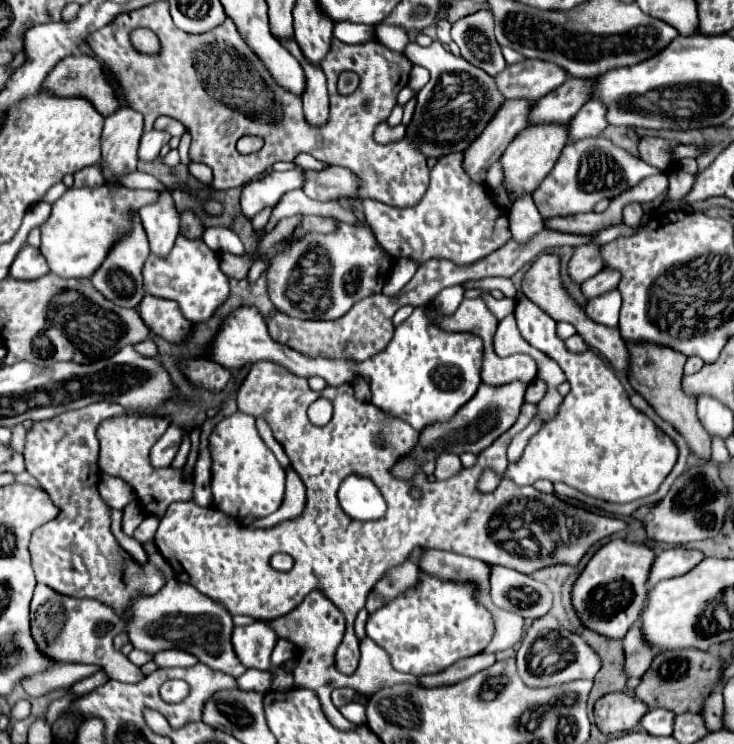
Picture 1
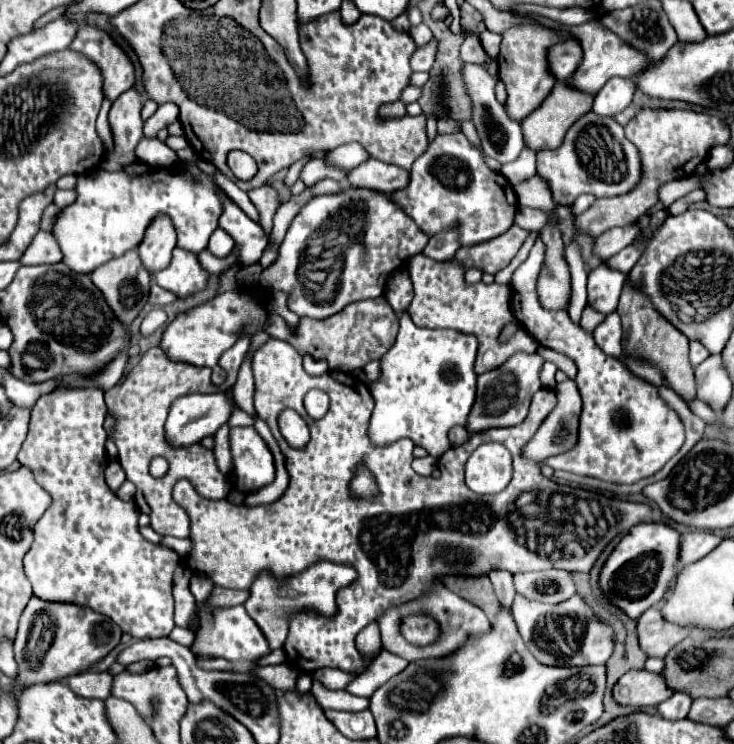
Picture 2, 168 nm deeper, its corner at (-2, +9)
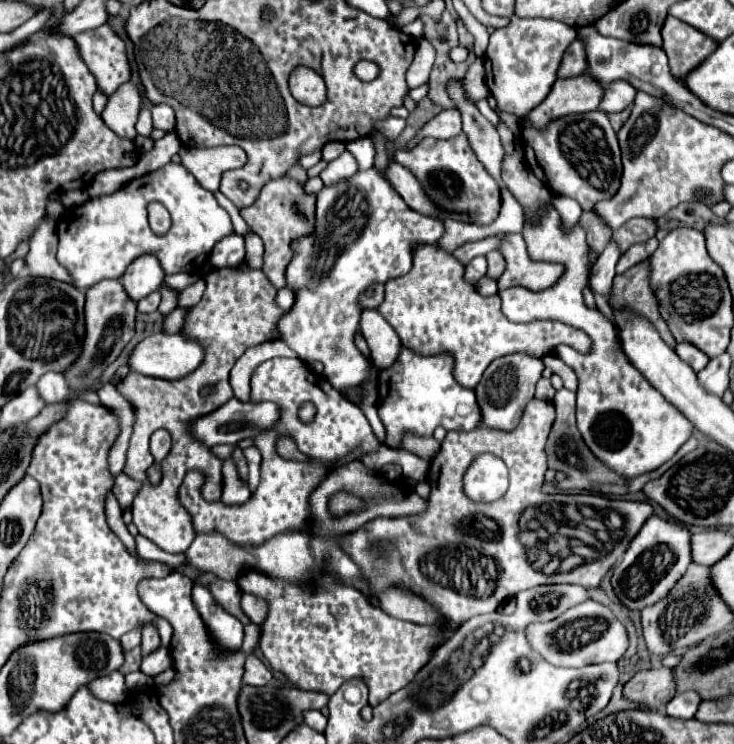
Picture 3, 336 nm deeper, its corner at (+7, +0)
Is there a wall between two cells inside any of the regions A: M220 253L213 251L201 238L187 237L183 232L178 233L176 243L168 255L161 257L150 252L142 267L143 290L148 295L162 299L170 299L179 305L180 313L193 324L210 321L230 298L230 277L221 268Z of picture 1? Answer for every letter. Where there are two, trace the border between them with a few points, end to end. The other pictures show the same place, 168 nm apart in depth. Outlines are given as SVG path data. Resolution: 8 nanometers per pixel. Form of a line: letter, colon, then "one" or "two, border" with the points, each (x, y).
A: one

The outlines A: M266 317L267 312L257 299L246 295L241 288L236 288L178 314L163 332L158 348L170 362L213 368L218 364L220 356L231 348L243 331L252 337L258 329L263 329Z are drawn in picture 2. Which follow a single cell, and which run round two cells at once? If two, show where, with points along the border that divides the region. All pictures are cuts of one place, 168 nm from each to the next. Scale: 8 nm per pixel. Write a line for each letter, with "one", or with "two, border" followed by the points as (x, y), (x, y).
A: one

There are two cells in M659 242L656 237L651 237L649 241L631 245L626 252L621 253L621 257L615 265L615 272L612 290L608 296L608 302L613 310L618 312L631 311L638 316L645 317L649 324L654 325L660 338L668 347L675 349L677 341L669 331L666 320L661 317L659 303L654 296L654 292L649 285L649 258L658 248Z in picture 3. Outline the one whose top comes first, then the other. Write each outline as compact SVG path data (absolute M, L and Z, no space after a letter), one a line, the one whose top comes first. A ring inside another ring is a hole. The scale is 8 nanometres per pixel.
M651 237L649 241L631 245L626 252L621 253L621 257L615 265L615 272L621 275L631 269L641 261L649 260L652 253L658 248L659 242L656 237Z
M649 260L641 261L621 275L614 276L608 302L613 310L631 311L645 317L649 324L654 325L664 343L675 349L677 341L669 331L666 320L661 317L659 303L649 285Z

